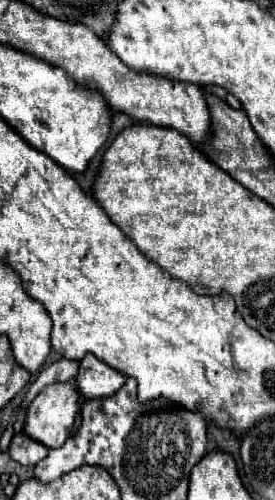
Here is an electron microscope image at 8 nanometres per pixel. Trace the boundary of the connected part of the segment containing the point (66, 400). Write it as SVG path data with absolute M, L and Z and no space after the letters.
M74 380L46 386L42 390L42 394L38 394L38 398L32 400L32 404L28 408L28 418L26 418L24 434L34 438L36 442L42 442L48 448L62 446L68 440L68 436L72 434L72 430L74 430L74 422L76 422L76 418L80 414L82 402L84 402L84 398L78 392L78 386L76 386Z

